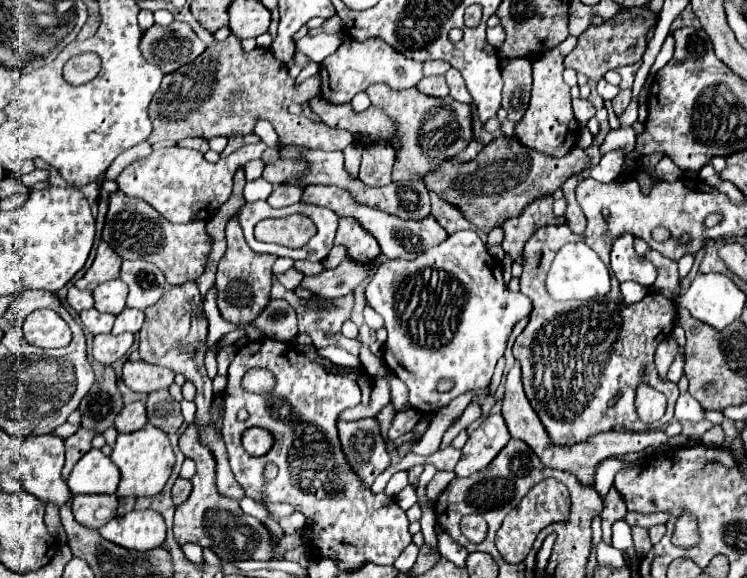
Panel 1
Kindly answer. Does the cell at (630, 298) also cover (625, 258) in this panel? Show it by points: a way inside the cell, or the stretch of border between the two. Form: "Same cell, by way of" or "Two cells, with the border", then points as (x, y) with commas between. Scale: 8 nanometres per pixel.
Two cells, with the border (620, 283), (626, 281), (635, 281), (641, 284), (641, 286), (646, 286), (648, 289), (651, 290)

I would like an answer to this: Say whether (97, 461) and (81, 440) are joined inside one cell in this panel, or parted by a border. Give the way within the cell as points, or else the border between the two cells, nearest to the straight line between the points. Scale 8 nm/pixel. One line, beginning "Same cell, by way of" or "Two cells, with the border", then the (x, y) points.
Two cells, with the border (66, 479), (68, 479), (73, 466), (92, 449)

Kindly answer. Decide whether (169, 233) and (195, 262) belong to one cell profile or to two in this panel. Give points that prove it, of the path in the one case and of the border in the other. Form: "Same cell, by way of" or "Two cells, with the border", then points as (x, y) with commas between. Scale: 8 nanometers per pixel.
Same cell, by way of (181, 252)

